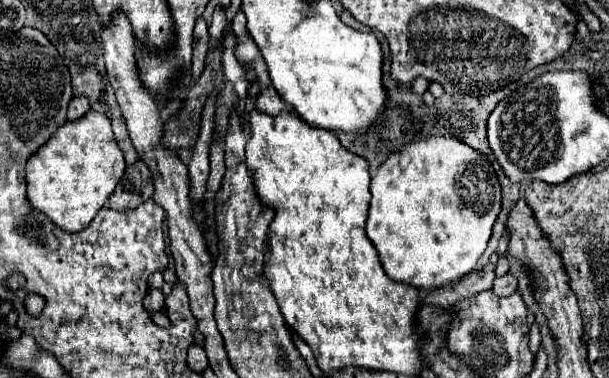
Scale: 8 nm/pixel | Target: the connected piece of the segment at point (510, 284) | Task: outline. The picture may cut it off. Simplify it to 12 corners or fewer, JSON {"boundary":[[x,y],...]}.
{"boundary":[[511,274],[497,278],[493,292],[497,296],[511,296],[517,280]]}

